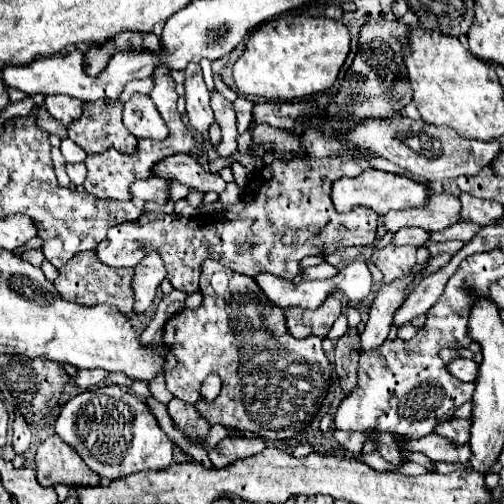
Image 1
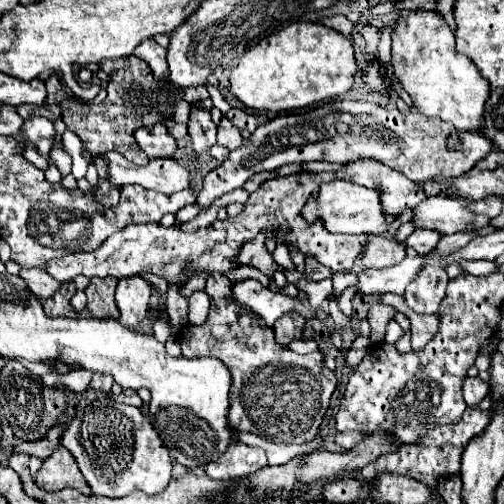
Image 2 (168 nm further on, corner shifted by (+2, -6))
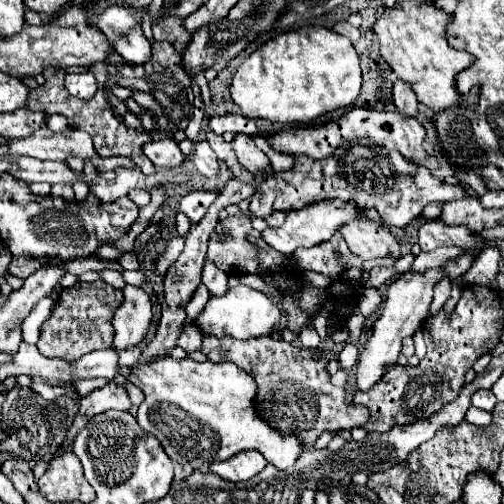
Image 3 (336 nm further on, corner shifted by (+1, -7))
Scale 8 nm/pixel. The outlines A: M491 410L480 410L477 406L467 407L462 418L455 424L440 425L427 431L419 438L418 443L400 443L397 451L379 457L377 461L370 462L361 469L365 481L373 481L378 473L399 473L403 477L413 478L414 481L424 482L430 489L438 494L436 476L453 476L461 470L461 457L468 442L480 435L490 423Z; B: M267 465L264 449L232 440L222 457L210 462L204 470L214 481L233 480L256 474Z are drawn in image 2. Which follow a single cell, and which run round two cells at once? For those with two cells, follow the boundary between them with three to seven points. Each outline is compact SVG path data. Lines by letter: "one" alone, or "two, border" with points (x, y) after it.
A: one
B: one

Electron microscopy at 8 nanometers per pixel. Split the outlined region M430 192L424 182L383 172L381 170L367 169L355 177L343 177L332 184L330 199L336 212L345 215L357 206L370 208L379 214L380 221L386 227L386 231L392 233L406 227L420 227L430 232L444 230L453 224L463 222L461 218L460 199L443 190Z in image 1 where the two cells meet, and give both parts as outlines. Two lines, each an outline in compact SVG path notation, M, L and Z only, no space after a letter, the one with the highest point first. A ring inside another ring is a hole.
M367 169L355 177L343 177L332 184L330 199L336 212L345 215L357 206L370 208L380 217L390 211L400 211L411 208L418 208L423 205L429 196L429 189L424 182L411 179L406 176L400 176L383 172L381 170Z
M443 190L430 192L423 205L400 211L390 211L380 218L386 231L392 233L406 227L420 227L430 232L444 230L463 222L460 199Z

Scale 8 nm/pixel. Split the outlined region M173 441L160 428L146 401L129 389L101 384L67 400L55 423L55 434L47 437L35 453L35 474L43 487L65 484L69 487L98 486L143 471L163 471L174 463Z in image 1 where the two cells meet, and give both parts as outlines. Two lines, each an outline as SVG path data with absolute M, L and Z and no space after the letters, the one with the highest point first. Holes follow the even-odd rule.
M101 384L67 400L55 423L55 434L76 450L102 482L143 471L163 471L174 463L173 441L160 428L146 401L129 389Z
M56 434L39 444L34 460L35 474L43 487L54 487L57 484L69 487L103 484L100 476L90 471L76 450Z

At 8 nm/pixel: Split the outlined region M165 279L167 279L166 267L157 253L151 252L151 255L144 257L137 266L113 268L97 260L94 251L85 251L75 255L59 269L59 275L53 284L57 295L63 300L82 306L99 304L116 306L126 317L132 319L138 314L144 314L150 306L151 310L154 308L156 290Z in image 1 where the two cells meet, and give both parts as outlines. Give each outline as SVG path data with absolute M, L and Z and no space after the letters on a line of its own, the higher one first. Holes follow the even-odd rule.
M85 251L75 255L64 264L64 267L59 269L59 275L53 284L56 287L57 295L63 300L82 306L99 304L116 306L126 317L132 319L134 318L132 277L133 267L108 267L97 260L94 251Z
M151 252L137 266L133 266L132 289L134 296L133 313L134 316L144 314L156 303L156 290L160 283L167 279L166 267L161 260L161 256Z

